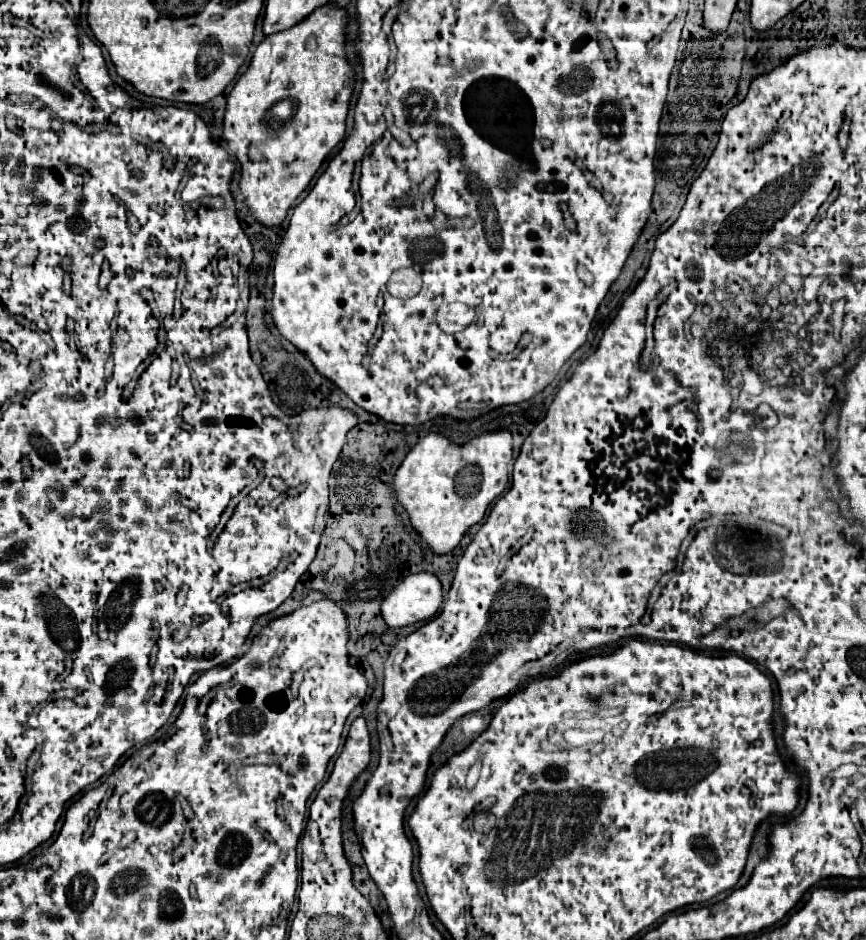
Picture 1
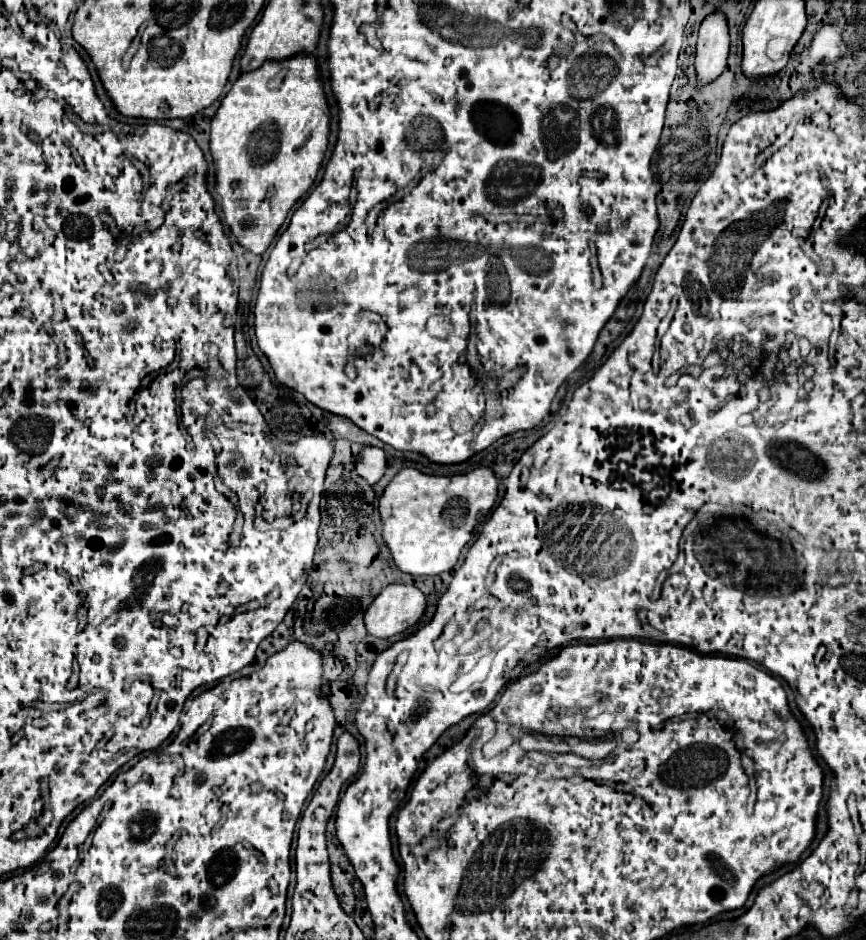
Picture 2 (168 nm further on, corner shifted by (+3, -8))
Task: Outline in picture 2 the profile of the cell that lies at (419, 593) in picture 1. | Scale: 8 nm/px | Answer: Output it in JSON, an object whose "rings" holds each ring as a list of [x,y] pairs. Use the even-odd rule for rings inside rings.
{"rings":[[[390,584],[366,608],[364,626],[376,638],[390,638],[412,628],[424,614],[426,598],[416,586]]]}

